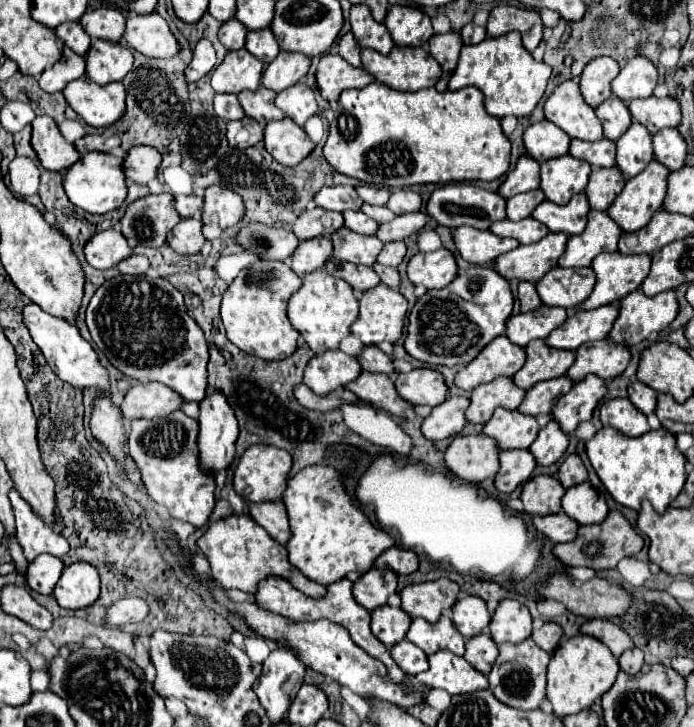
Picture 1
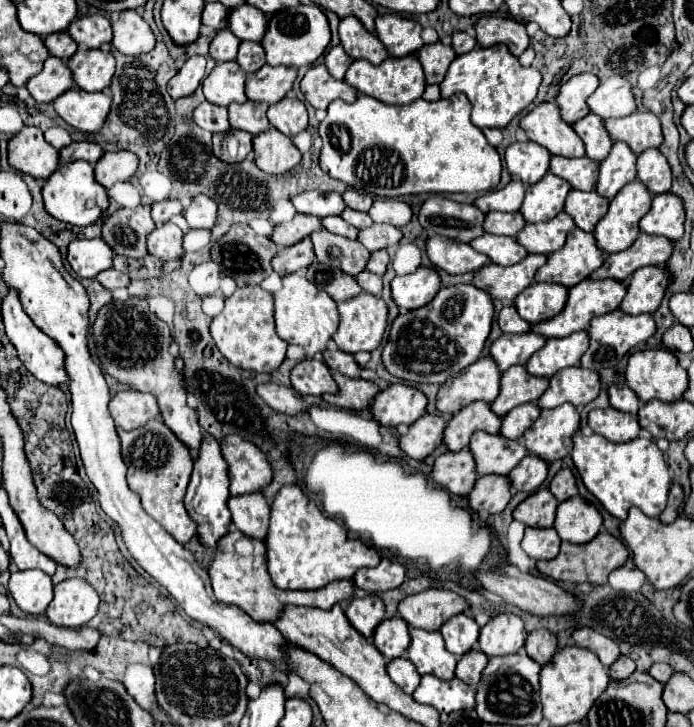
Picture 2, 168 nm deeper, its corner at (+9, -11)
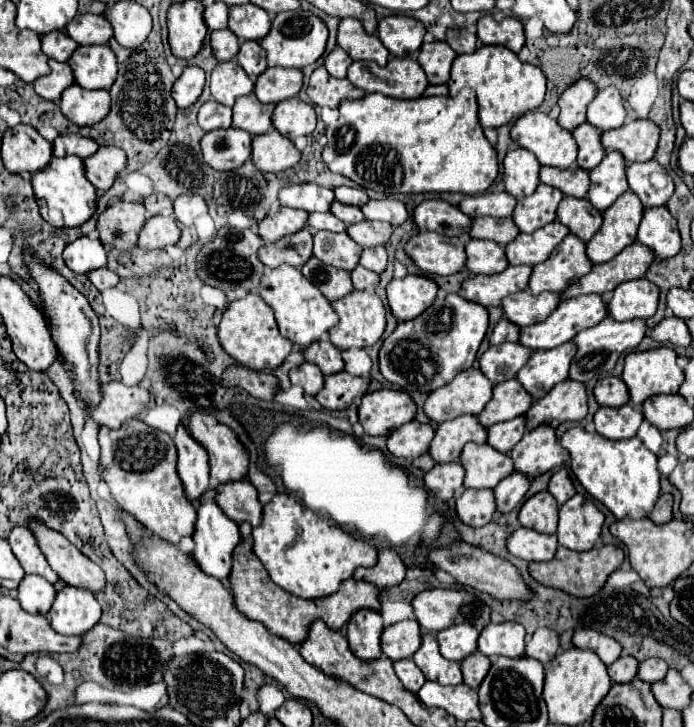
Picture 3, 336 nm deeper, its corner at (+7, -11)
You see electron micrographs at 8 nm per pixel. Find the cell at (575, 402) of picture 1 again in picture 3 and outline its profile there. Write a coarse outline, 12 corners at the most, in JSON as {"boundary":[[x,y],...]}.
{"boundary":[[549,424],[527,432],[509,452],[531,480],[569,458]]}

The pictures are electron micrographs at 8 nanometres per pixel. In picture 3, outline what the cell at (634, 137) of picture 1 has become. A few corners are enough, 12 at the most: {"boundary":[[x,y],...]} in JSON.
{"boundary":[[615,152],[589,172],[587,200],[599,212],[627,192]]}

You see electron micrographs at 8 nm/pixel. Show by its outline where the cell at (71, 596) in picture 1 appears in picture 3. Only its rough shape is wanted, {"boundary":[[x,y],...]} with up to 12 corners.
{"boundary":[[65,586],[47,618],[55,632],[83,636],[99,622],[89,590]]}

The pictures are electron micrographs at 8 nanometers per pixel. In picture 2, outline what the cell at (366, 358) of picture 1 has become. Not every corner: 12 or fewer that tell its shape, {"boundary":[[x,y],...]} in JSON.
{"boundary":[[329,346],[323,352],[331,370],[359,378],[361,366],[351,354]]}

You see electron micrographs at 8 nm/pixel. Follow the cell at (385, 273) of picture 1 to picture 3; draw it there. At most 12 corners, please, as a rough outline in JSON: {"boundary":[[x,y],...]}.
{"boundary":[[363,266],[351,270],[355,290],[373,292],[379,282],[375,274]]}

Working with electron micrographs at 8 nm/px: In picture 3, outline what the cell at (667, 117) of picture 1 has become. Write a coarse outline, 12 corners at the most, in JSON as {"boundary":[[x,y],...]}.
{"boundary":[[633,120],[601,134],[627,164],[653,158],[659,128]]}

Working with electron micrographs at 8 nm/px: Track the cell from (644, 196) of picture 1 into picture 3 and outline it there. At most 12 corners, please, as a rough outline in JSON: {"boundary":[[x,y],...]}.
{"boundary":[[625,192],[603,212],[587,258],[601,264],[635,242],[643,206]]}

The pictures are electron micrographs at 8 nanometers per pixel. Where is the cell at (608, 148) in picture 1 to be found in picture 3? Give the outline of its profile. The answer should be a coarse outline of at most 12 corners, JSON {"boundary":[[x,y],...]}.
{"boundary":[[541,168],[539,180],[563,196],[585,198],[589,172]]}

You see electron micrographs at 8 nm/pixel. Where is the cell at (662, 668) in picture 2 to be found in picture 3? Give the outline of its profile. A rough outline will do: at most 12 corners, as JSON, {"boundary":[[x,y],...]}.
{"boundary":[[647,658],[639,664],[643,682],[659,682],[667,674],[661,658]]}

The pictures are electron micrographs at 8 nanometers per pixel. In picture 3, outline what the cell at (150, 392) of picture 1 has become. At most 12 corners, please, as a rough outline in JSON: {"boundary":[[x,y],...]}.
{"boundary":[[101,384],[89,416],[107,428],[137,418],[149,402],[141,386]]}

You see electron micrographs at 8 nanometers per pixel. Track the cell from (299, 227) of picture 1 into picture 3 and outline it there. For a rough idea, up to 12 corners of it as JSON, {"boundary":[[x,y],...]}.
{"boundary":[[281,206],[277,214],[259,222],[259,236],[275,242],[297,232],[307,212]]}

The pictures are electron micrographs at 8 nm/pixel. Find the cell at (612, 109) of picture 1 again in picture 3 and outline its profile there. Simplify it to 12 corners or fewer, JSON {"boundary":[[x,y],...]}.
{"boundary":[[583,122],[573,130],[577,166],[593,170],[605,156],[601,132]]}

